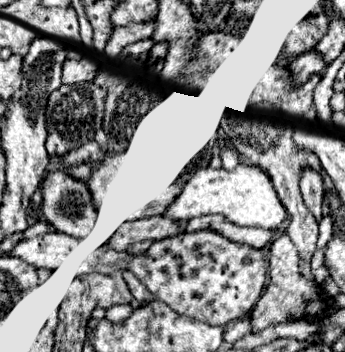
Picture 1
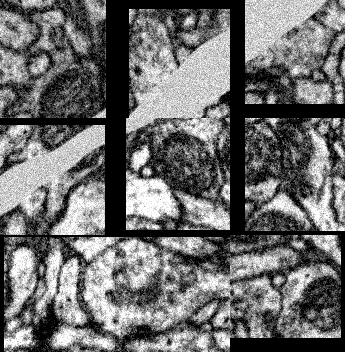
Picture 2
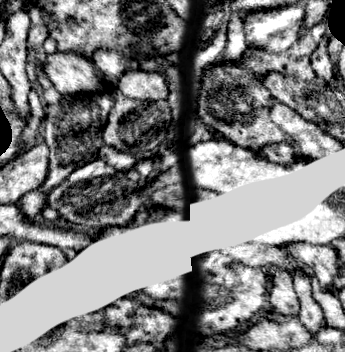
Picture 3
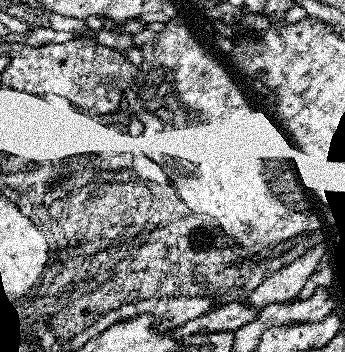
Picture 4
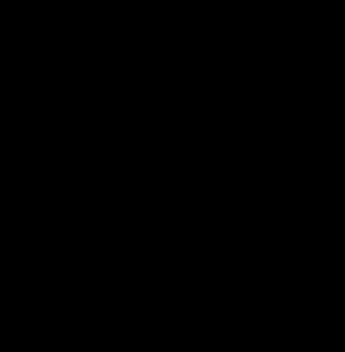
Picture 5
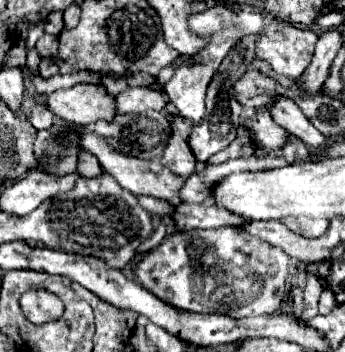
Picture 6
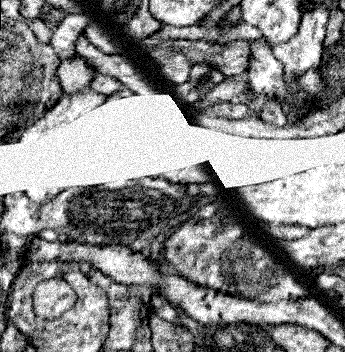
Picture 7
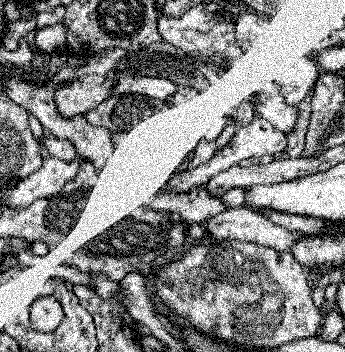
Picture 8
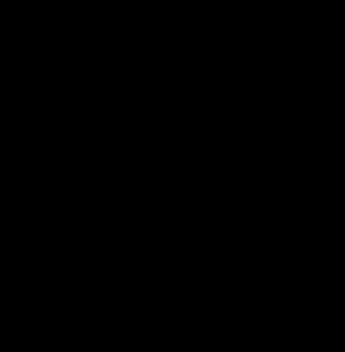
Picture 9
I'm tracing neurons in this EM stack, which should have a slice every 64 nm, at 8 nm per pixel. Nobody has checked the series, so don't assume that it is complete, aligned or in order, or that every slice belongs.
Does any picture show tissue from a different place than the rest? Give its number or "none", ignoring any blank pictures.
4

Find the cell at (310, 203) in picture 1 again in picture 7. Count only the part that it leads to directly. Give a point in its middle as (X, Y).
(273, 114)

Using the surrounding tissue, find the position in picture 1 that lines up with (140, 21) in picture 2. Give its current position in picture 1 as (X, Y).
(152, 53)

